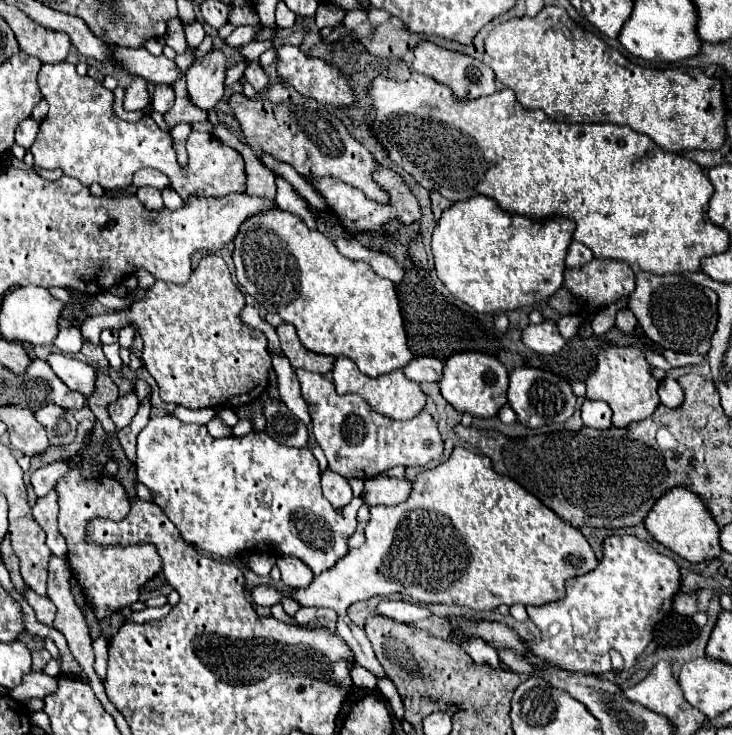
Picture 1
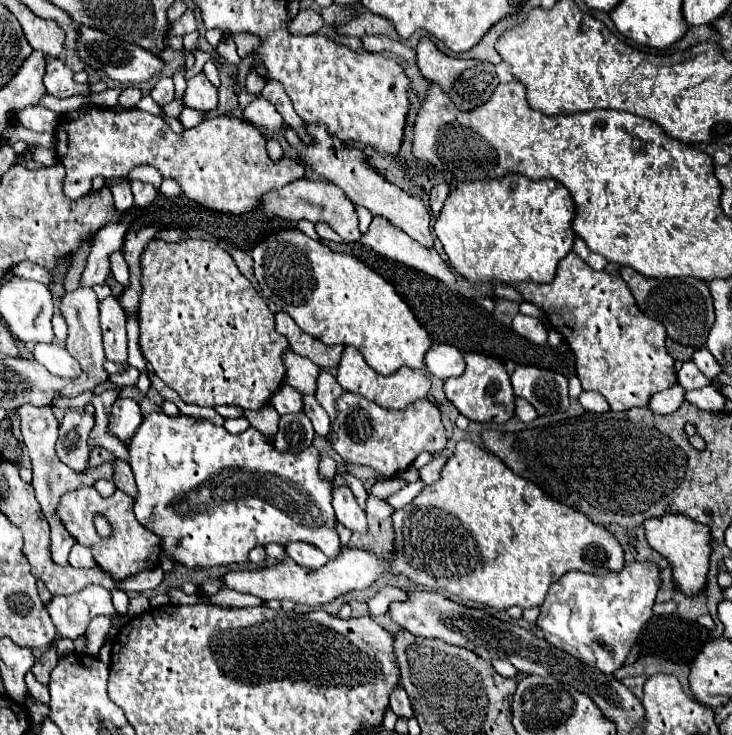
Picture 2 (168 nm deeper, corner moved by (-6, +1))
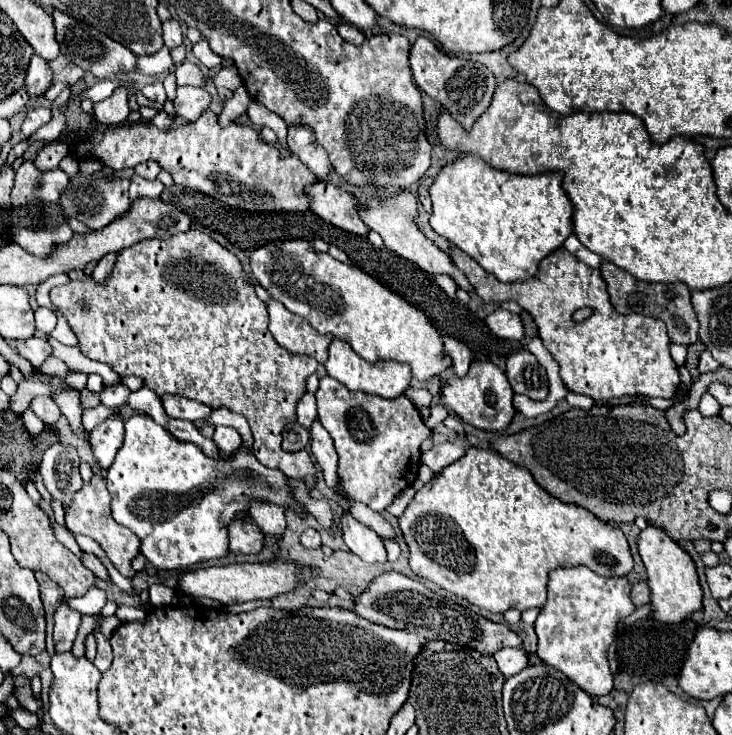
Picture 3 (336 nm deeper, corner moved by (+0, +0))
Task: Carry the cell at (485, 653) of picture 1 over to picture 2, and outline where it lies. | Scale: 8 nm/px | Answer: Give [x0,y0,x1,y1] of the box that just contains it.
[491,659,517,677]

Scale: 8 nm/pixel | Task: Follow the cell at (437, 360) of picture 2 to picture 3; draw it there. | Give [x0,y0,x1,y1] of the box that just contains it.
[443,336,473,378]

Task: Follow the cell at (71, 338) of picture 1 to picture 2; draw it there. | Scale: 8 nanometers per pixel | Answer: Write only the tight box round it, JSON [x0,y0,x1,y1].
[53,309,67,343]

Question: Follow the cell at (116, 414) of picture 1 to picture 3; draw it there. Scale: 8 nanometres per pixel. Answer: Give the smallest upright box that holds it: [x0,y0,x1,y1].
[89,416,123,470]

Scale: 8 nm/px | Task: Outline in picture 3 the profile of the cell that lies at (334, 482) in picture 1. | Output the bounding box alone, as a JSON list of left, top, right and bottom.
[341,516,387,562]

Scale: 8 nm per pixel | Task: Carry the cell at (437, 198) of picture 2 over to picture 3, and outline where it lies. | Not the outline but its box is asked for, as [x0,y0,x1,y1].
[419,178,433,212]

